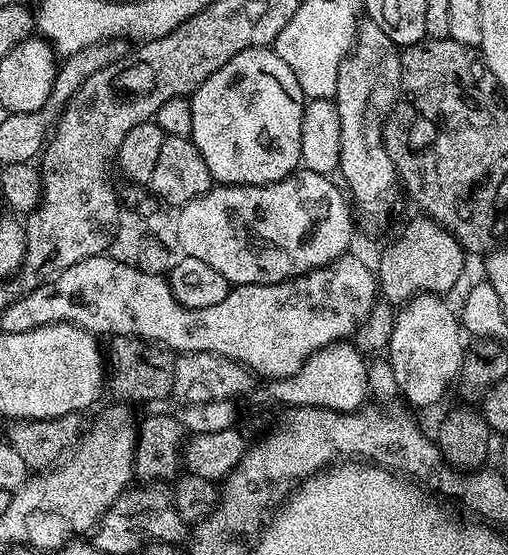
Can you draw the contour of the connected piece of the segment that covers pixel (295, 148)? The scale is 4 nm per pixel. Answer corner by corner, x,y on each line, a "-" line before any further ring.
273,47
249,48
232,62
224,62
208,82
204,82
189,97
192,106
192,130
189,137
196,150
204,154
211,181
218,184
247,184
260,186
280,182
301,165
301,118
308,98
300,90
294,71
275,54

